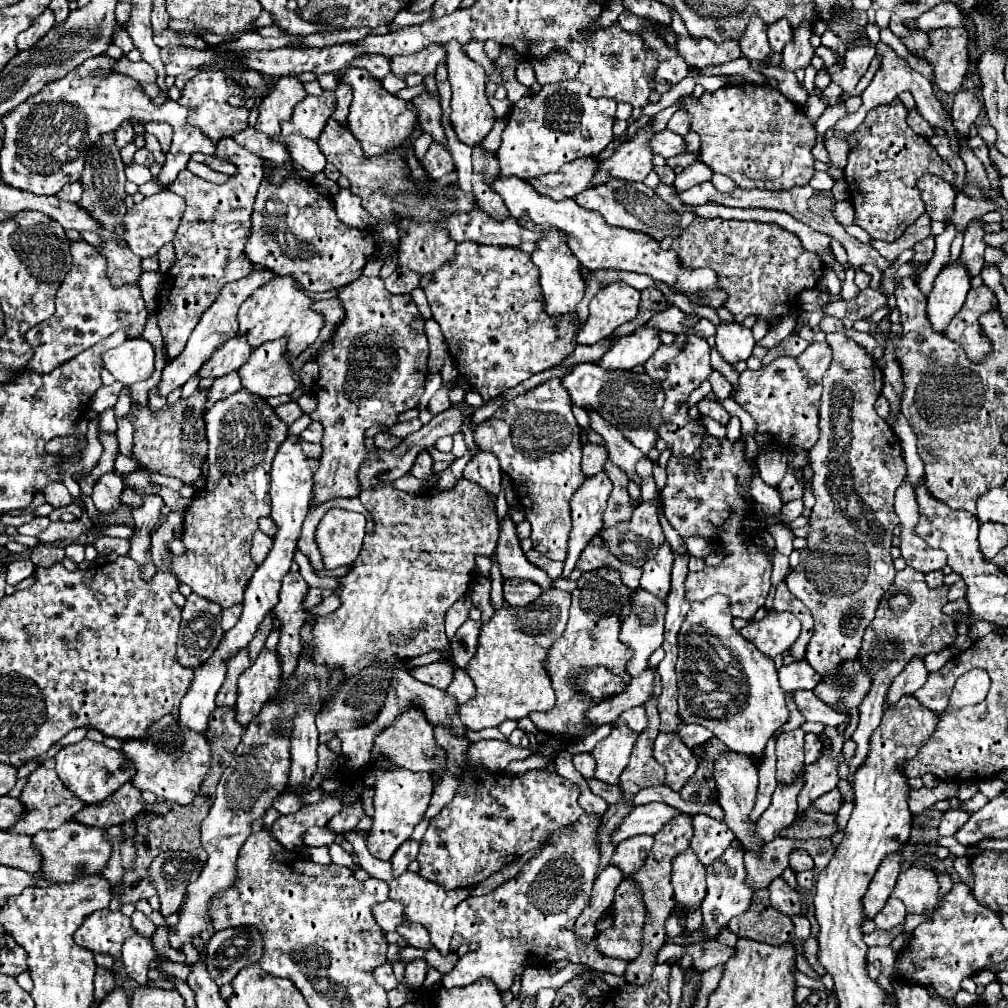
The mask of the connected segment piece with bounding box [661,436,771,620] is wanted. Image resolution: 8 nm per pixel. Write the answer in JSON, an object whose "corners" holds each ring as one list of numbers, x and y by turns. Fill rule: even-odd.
{"corners":[[707,436,703,440,703,460,699,470,705,482,695,478,695,464,689,458,669,458,667,462,667,484,661,490,663,512,669,524,679,534,719,534,725,542,725,560,719,566,705,566,697,574,687,574,685,580,685,600,701,602,717,592,725,594,731,604,731,614,735,618,751,620,753,614,763,608,767,594,771,590,771,562,763,548,755,546,751,536,743,532,741,522,749,516,747,502,737,494,737,484,749,490,751,484,751,464,743,456,741,442,731,444,727,438,717,440]]}

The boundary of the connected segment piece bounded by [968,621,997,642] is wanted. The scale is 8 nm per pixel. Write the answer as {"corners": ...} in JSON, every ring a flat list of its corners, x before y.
{"corners":[[979,621,977,622,977,624,974,624,970,628,968,636,972,639,973,642,976,642,996,628,997,627,995,626,995,624,991,624,990,622,985,621]]}

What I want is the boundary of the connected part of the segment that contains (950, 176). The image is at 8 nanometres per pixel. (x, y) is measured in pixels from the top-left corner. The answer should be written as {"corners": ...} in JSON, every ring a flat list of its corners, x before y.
{"corners":[[895,98,889,106,877,106,871,110,863,124,855,130,855,136,859,146,849,152,845,166,845,180,855,208,855,224,867,230,867,234,875,240,893,242,925,212,925,205,917,194,917,180,923,174,935,174,953,184,955,174,951,166,929,146,927,138,913,134,907,126,907,110,899,98]]}

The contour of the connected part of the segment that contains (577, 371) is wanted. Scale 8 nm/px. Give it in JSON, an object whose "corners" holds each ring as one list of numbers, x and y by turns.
{"corners":[[579,364,565,378,561,378,565,390,569,390,571,400,581,408,597,410,609,424,623,432,623,436,637,446,643,454,655,448,657,426,663,408,663,392,659,382,649,380,645,372,639,370,603,370,599,364]]}

